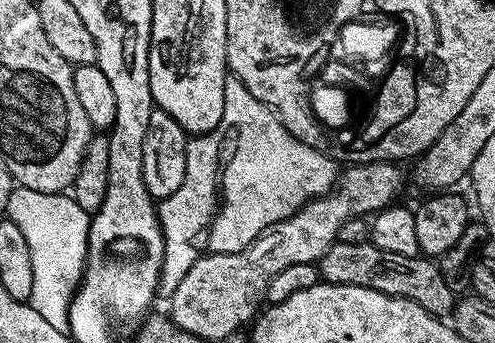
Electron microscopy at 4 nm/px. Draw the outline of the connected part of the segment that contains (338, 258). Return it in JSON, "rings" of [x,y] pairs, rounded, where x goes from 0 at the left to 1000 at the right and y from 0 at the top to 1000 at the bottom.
{"rings":[[[687,697],[648,743],[640,767],[646,810],[663,831],[719,831],[770,848],[778,860],[816,866],[834,883],[851,883],[859,907],[877,924],[901,927],[919,898],[921,845],[899,825],[899,802],[877,758],[853,743],[794,743],[794,732],[770,732],[770,720],[749,711],[747,700],[699,703]]]}

